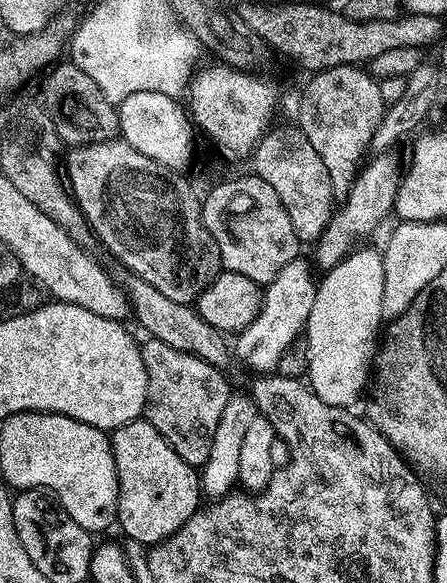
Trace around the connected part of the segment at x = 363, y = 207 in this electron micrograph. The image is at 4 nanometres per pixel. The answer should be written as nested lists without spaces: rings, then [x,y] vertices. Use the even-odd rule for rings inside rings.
[[[397,148],[382,149],[374,153],[356,175],[354,182],[346,191],[347,198],[341,208],[332,213],[329,225],[316,239],[315,258],[323,270],[336,266],[348,257],[357,244],[357,238],[371,233],[389,214],[394,211],[396,194],[405,173],[405,160]],[[375,155],[375,156],[374,156]],[[355,243],[355,244],[354,244]]]

